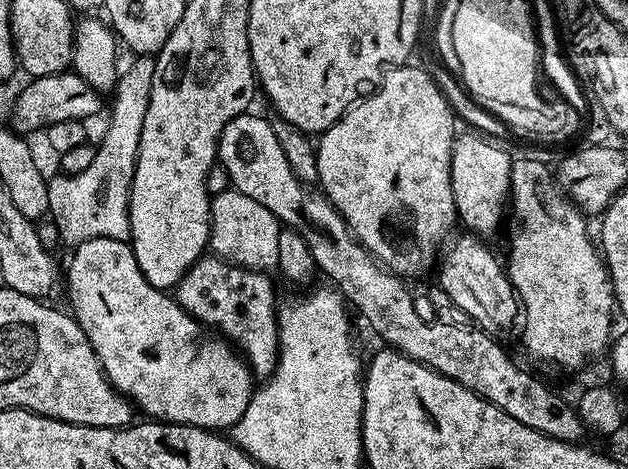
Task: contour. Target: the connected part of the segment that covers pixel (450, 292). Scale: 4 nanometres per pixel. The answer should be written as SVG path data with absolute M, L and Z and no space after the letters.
M472 234L460 236L448 248L448 253L444 256L444 261L440 264L440 284L439 291L448 295L452 307L465 312L468 317L476 324L483 326L489 333L500 334L503 328L517 327L518 321L522 316L522 300L519 295L515 296L514 285L509 273L502 265L496 261L496 256L487 248L483 239L477 238Z

